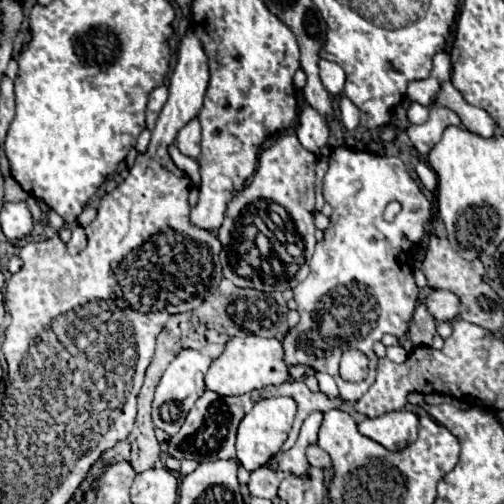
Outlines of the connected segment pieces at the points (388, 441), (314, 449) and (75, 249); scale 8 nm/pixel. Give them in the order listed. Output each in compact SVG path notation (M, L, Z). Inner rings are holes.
M408 410L386 412L378 418L364 418L358 430L388 450L402 450L418 436L418 416Z
M316 444L306 448L306 458L308 458L308 462L310 462L312 466L316 466L316 468L330 468L330 466L332 466L330 456L328 456L320 446L316 446Z
M74 226L74 228L72 228L72 238L70 238L70 242L66 244L66 246L68 246L68 252L70 252L70 254L78 254L80 250L86 248L86 244L88 244L88 240L86 240L84 228L82 228L82 226Z

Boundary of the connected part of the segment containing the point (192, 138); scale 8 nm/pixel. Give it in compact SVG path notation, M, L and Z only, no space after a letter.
M194 118L178 132L178 138L176 138L178 150L194 160L200 156L200 132L202 132L200 122L198 118Z

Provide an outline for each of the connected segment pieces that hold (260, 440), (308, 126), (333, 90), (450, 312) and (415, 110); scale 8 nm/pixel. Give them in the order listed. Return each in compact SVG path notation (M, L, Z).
M266 398L254 404L254 408L242 418L238 426L238 438L236 438L236 452L242 462L242 466L252 472L260 466L264 466L274 454L280 452L282 444L286 442L292 422L296 416L296 402L292 398Z
M304 106L298 116L298 124L296 124L296 136L300 144L306 150L318 154L320 148L328 142L328 134L330 130L328 130L326 120L314 108Z
M322 60L320 62L320 78L322 78L322 84L326 86L326 90L330 94L342 94L346 76L344 76L344 70L338 64Z
M432 290L426 294L424 304L434 320L454 320L458 316L460 298L450 290Z
M410 104L410 108L408 108L408 118L410 118L412 124L422 124L422 122L426 122L428 112L430 112L430 108L426 108L426 106L422 106L422 104Z

